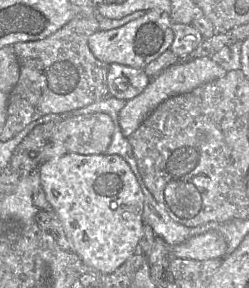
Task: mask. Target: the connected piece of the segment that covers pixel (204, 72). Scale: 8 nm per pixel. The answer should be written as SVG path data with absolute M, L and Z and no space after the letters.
M211 57L179 59L176 64L151 78L146 88L139 95L126 101L124 107L118 113L118 124L123 136L128 138L165 100L179 94L188 93L205 83L223 77L226 73Z

